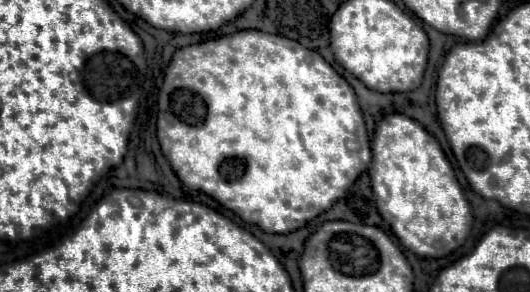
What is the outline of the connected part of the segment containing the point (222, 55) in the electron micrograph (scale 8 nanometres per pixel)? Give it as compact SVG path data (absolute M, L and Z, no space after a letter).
M249 30L249 32L239 32L233 36L207 40L207 42L185 46L185 48L177 50L165 72L165 80L163 80L163 88L159 92L157 106L159 106L157 140L161 144L165 158L171 164L171 168L179 176L179 180L191 190L201 190L201 192L209 194L221 206L235 212L241 220L245 220L249 224L257 224L261 230L271 232L271 234L287 234L287 232L299 230L309 220L313 220L321 212L329 210L337 200L341 200L345 196L349 186L357 180L357 176L371 162L369 138L367 138L365 122L363 122L361 112L355 102L353 88L317 52L311 50L311 54L309 54L309 50L303 48L301 44L285 40L281 36L269 36L263 32Z

